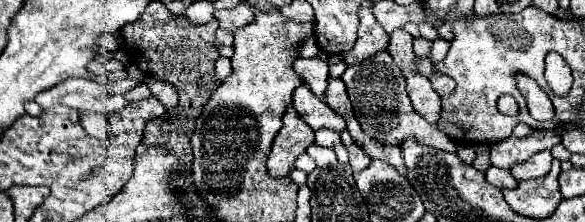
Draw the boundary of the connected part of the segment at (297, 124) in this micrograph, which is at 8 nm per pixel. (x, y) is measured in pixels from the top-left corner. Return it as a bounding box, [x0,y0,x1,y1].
[267,105,313,177]

